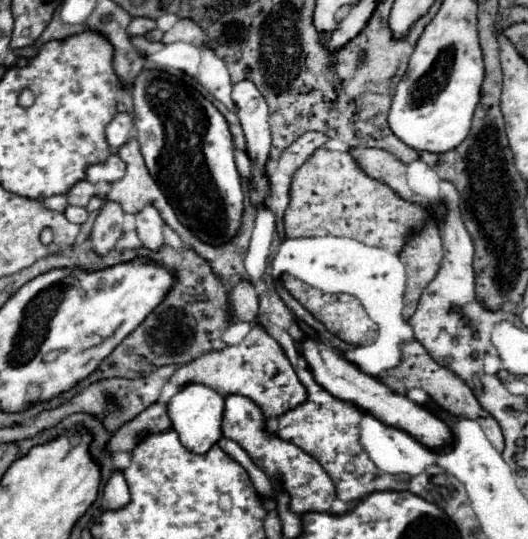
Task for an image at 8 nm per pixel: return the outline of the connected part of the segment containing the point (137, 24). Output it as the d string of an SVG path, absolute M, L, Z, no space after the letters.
M135 17L131 21L131 25L127 27L127 31L129 31L129 35L145 35L145 33L149 33L155 27L157 27L157 23L153 19L149 19L149 17Z

